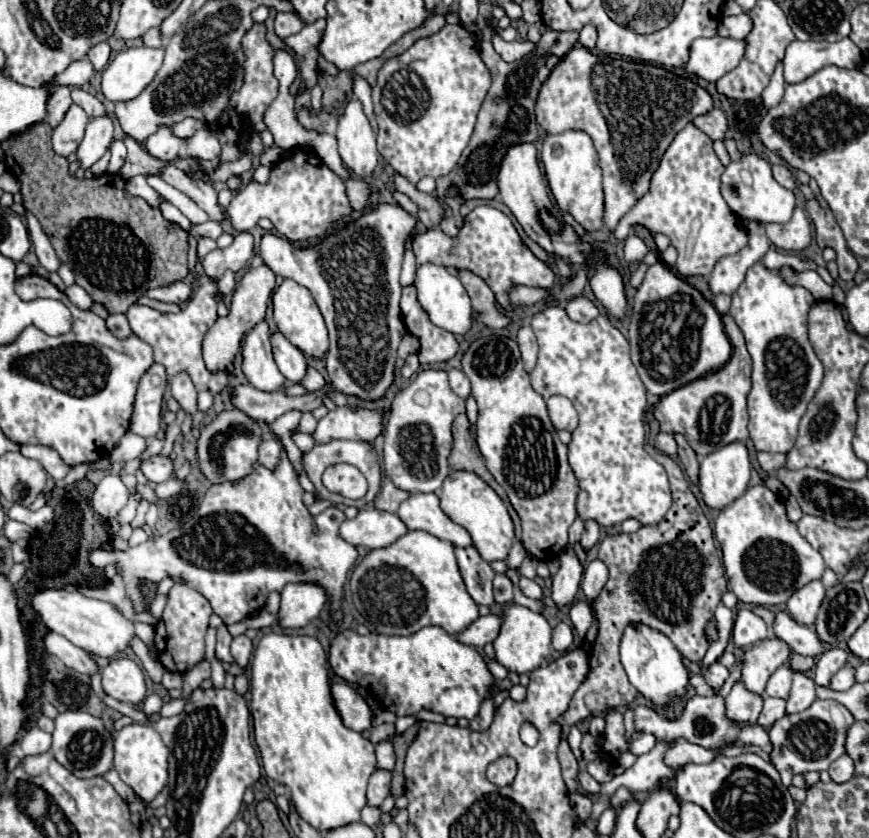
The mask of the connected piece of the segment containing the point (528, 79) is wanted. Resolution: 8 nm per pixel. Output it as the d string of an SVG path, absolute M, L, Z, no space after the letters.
M548 28L542 34L542 40L538 42L538 50L524 56L518 62L504 62L502 56L492 48L490 40L484 40L480 44L480 56L486 62L488 70L492 72L494 82L478 112L478 122L470 138L470 144L462 152L452 172L436 180L436 196L440 202L450 206L452 212L456 212L466 200L472 200L472 198L492 200L498 194L498 170L508 148L538 140L534 104L540 92L540 82L536 78L536 72L550 54L556 54L562 58L572 46L576 46L576 42L578 42L578 32L556 32Z

